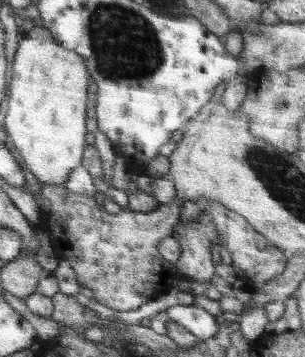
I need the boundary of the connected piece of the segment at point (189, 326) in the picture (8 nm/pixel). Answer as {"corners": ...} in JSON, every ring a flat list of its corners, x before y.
{"corners":[[171,306,163,313,163,318,181,324,199,340,209,339,217,333,217,320,199,306]]}

